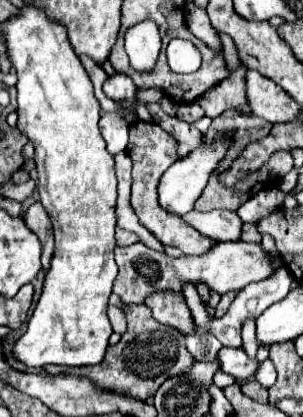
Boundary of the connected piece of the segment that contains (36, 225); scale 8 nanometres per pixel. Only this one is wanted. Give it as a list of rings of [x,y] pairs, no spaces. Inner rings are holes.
[[[34,203],[28,213],[24,215],[26,227],[40,239],[42,243],[42,271],[48,273],[50,269],[50,259],[54,255],[54,235],[52,235],[52,227],[50,227],[50,219],[44,213],[44,207],[40,203]]]

